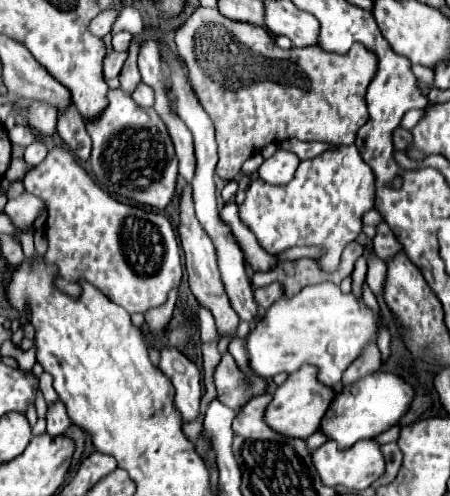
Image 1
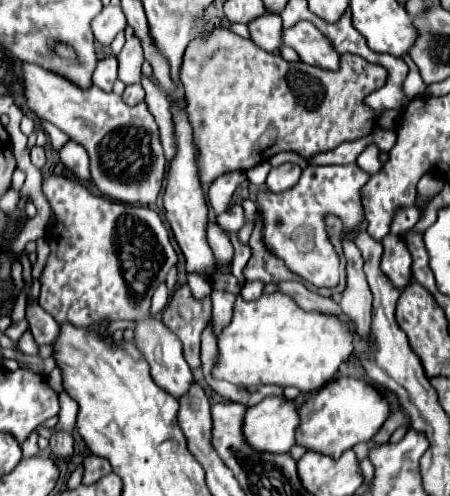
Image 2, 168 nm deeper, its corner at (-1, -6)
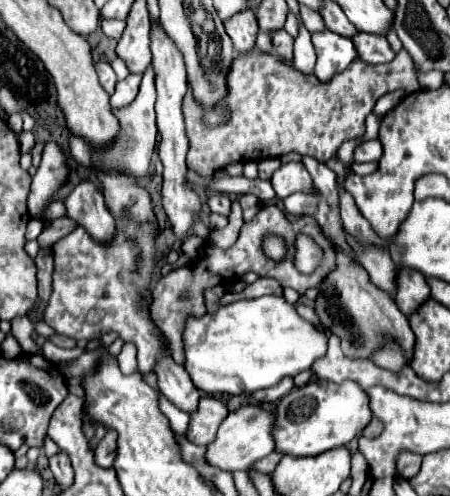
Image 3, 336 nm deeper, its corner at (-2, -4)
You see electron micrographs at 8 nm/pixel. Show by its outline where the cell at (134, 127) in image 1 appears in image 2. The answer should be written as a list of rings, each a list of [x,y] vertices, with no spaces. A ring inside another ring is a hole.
[[[32,63],[22,65],[22,85],[26,105],[88,151],[90,175],[102,195],[128,205],[156,203],[168,161],[162,151],[158,125],[146,103],[130,107],[118,95],[104,93],[94,85],[84,91],[68,79]]]

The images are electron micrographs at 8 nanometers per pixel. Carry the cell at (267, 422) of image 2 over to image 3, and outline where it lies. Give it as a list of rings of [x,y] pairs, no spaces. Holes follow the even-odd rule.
[[[245,405],[237,411],[231,411],[219,425],[215,441],[211,441],[211,445],[207,445],[207,453],[205,459],[209,465],[215,465],[223,471],[239,471],[239,469],[249,469],[249,465],[253,465],[255,461],[263,459],[265,455],[269,455],[275,447],[273,443],[273,435],[271,435],[271,425],[273,425],[273,413],[255,407],[255,405]]]

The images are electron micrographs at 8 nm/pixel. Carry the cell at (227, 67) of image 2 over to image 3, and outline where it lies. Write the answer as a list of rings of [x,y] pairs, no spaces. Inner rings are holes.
[[[405,49],[399,51],[391,63],[377,65],[377,67],[371,67],[363,63],[361,59],[355,59],[343,73],[337,73],[329,83],[317,81],[315,75],[299,73],[293,65],[281,61],[275,55],[267,55],[259,51],[241,53],[235,57],[231,65],[227,85],[229,85],[227,105],[231,109],[231,119],[221,127],[211,129],[203,125],[201,121],[203,109],[199,109],[191,91],[187,91],[183,99],[183,115],[185,115],[187,139],[189,139],[187,165],[191,171],[197,171],[199,175],[213,175],[217,169],[233,161],[261,161],[267,157],[281,157],[291,151],[299,155],[311,155],[317,161],[325,163],[335,155],[337,147],[343,141],[365,135],[365,117],[371,113],[379,97],[397,89],[403,89],[405,93],[413,93],[419,89],[419,83],[413,71],[413,59]]]

